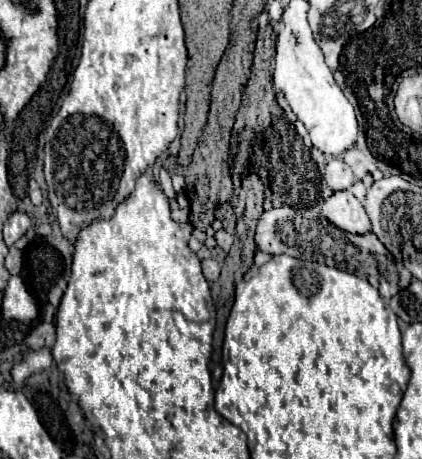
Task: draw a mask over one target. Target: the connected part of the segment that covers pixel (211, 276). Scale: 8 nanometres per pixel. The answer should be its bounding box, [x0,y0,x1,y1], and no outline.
[201,258,219,282]

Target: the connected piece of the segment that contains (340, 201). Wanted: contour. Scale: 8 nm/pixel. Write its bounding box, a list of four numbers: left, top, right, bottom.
[321,190,371,232]

